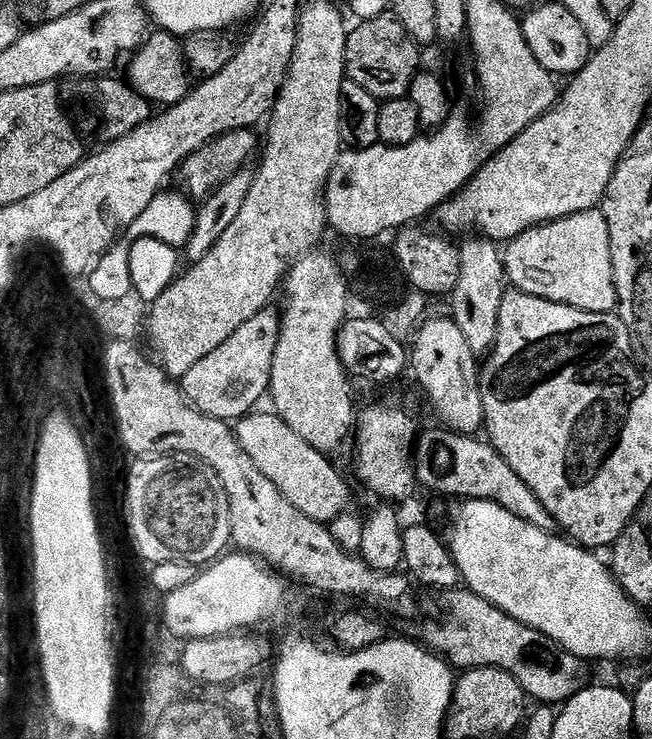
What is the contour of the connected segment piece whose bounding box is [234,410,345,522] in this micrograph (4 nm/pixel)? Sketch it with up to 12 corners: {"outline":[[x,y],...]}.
{"outline":[[281,416],[235,421],[254,466],[302,514],[345,511],[344,480]]}

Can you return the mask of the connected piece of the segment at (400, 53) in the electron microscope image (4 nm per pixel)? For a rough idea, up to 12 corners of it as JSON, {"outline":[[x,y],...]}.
{"outline":[[385,14],[348,33],[347,79],[403,100],[421,45]]}

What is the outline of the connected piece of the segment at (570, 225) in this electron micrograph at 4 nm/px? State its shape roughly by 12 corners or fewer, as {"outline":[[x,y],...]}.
{"outline":[[599,207],[527,228],[502,255],[515,291],[617,311]]}

